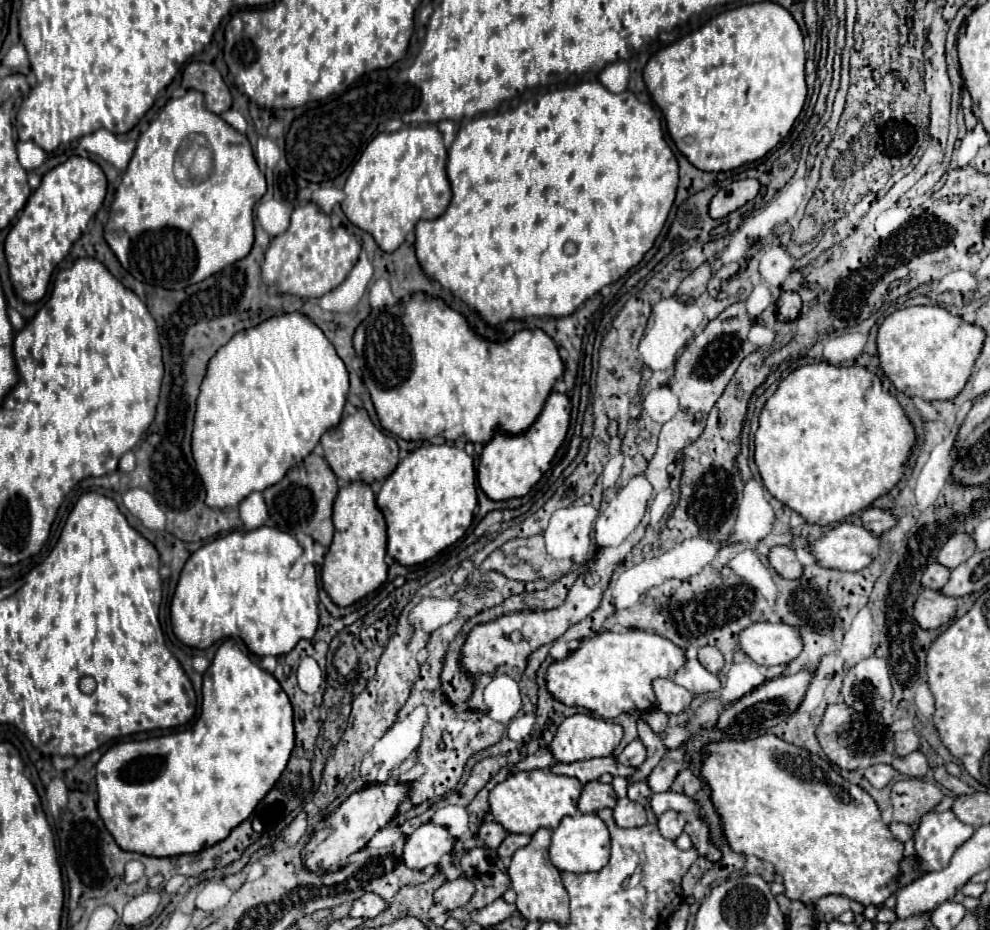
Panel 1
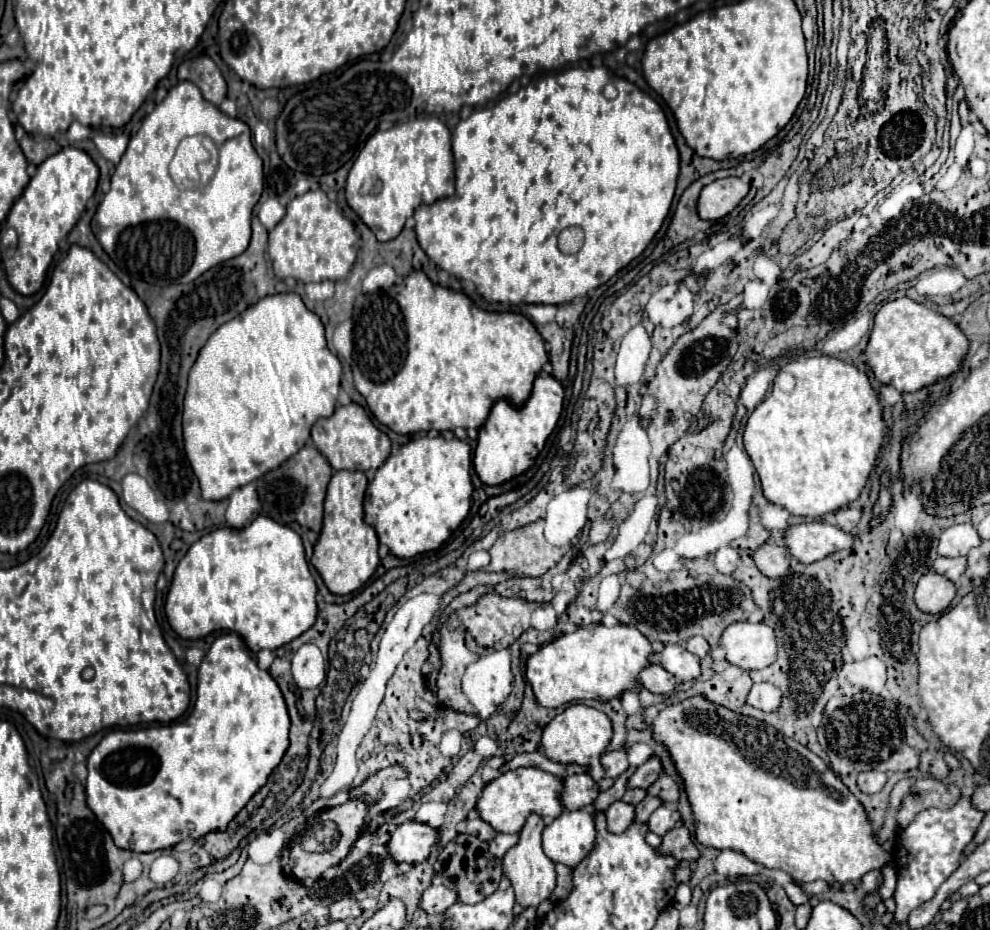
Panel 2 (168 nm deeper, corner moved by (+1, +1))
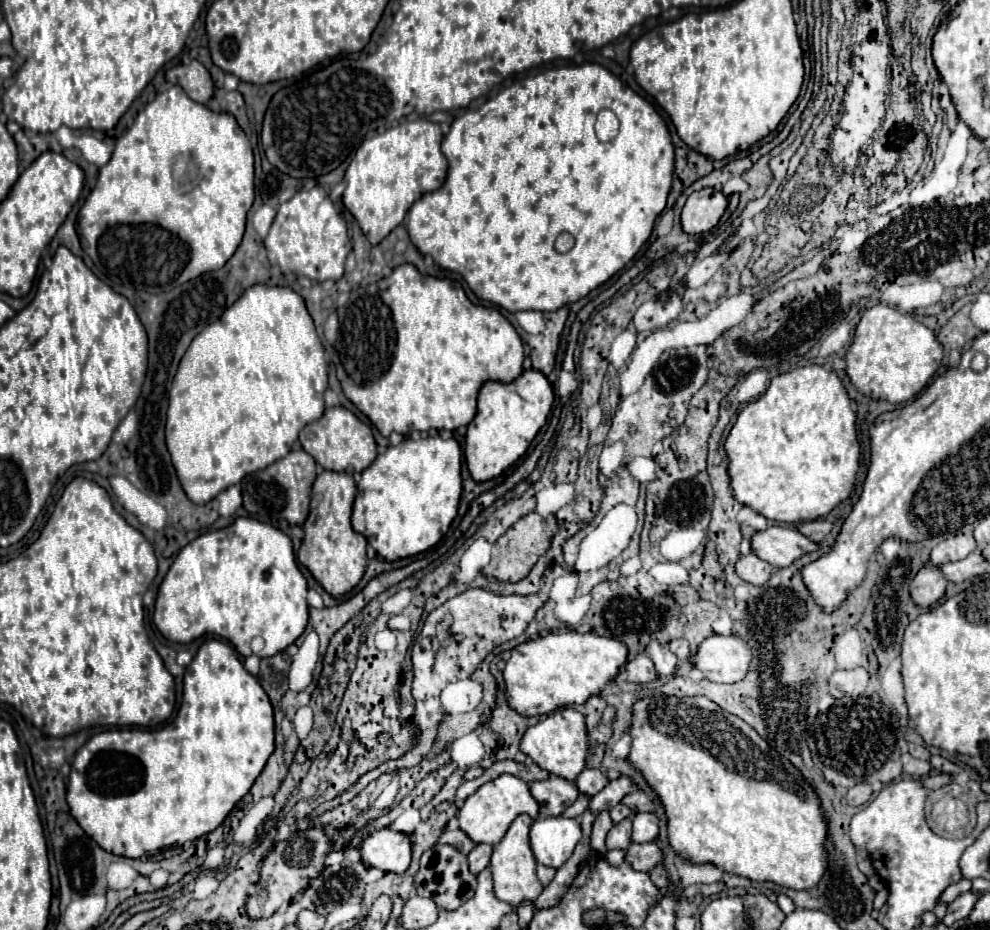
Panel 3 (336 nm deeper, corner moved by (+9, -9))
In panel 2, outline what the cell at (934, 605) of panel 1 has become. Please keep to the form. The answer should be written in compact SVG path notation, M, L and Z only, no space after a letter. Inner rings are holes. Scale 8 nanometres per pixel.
M930 570L920 578L914 592L914 602L922 612L940 614L950 606L954 596L956 596L956 586L944 576L938 576L936 572Z

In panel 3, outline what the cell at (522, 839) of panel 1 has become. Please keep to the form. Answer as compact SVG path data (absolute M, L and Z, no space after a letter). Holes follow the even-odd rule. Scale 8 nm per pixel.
M478 844L470 854L468 854L468 866L472 874L480 874L488 862L490 862L490 854L492 854L492 846L488 844Z

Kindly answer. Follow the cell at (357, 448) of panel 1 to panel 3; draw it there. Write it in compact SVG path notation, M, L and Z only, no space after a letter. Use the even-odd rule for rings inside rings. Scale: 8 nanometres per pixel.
M342 406L326 408L324 416L312 424L306 424L304 430L298 436L302 448L324 468L334 472L362 472L376 454L376 442L372 436L372 430L368 424L364 424L358 416L354 416L350 410Z

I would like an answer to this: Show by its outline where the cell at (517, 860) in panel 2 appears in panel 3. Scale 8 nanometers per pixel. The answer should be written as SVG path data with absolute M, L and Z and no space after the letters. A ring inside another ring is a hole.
M520 814L504 834L504 838L494 846L492 858L490 858L490 870L494 878L494 894L498 900L508 902L512 906L518 906L522 900L536 900L542 892L542 884L536 878L536 860L530 850L528 832L532 826L532 818L528 814Z

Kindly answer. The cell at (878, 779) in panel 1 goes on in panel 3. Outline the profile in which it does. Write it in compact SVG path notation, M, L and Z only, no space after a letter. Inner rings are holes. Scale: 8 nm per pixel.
M858 784L858 786L848 790L846 800L850 806L862 806L870 800L870 796L872 796L872 786L870 784Z

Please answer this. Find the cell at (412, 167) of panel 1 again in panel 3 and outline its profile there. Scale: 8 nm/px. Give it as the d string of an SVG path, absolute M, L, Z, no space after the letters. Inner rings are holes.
M426 118L398 124L384 134L364 140L356 150L346 170L344 206L358 220L370 244L378 244L398 224L402 224L408 208L424 194L438 190L446 180L448 162L440 150L442 130L440 124Z

